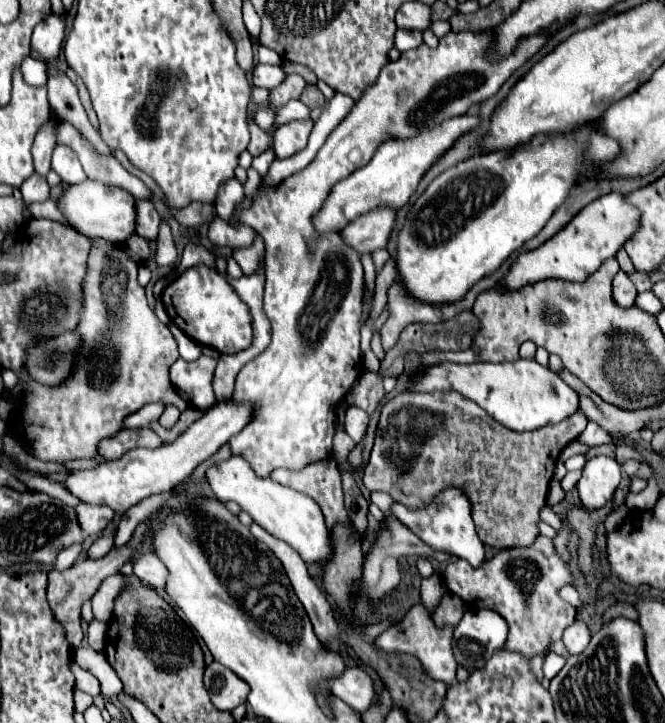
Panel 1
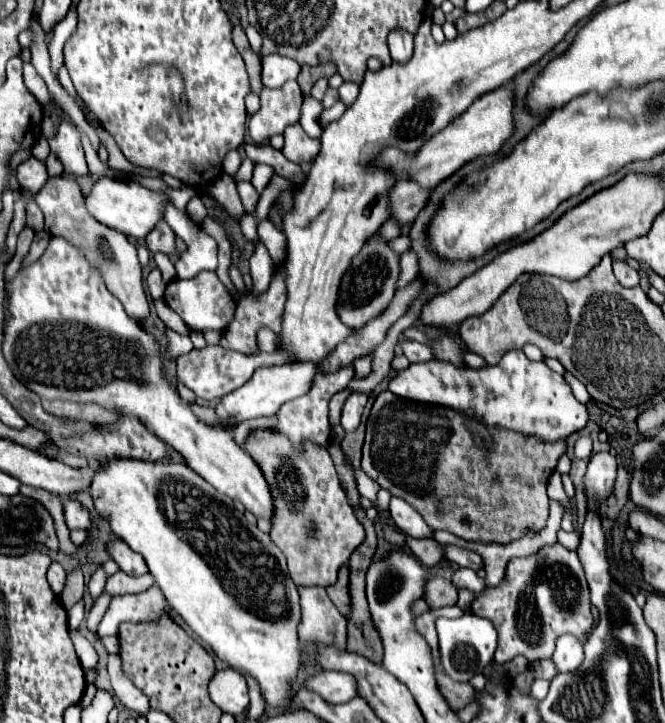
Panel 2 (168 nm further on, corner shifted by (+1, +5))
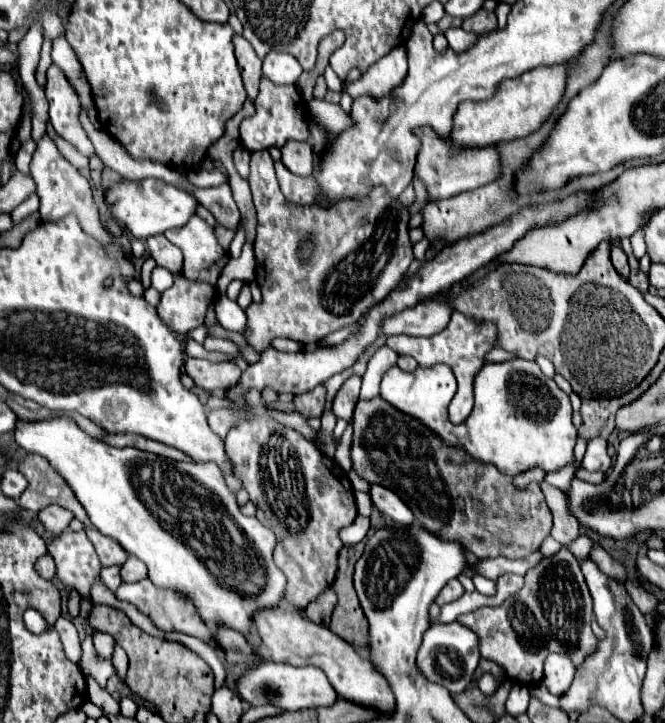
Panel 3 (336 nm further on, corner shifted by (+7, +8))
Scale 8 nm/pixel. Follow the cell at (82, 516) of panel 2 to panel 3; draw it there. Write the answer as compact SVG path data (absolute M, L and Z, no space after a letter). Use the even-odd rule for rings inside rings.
M51 504L49 508L45 508L45 510L39 512L39 520L45 524L47 530L51 530L55 534L61 534L63 530L67 530L67 526L69 526L69 522L73 518L75 518L73 512L65 510L65 508L57 506L57 504Z

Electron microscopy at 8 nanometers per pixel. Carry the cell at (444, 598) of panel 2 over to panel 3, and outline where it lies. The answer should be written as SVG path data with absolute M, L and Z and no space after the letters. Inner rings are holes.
M449 580L449 584L443 588L443 592L439 592L439 596L437 596L437 604L439 606L443 606L443 604L447 604L447 602L453 602L453 600L457 600L459 596L463 596L463 586L461 586L461 582L459 580Z

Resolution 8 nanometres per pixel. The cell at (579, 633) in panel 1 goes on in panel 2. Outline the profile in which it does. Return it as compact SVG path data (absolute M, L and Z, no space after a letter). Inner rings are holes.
M561 635L551 659L557 673L575 673L583 663L583 647L577 643L577 639L573 639L573 635Z

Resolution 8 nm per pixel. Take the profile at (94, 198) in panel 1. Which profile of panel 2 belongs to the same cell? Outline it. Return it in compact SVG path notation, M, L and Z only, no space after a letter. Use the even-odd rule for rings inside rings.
M101 177L93 185L91 193L85 197L85 205L97 221L135 239L143 239L157 227L159 221L163 221L167 203L171 203L171 199L165 191L153 191L143 187L135 179L117 179L117 177Z

